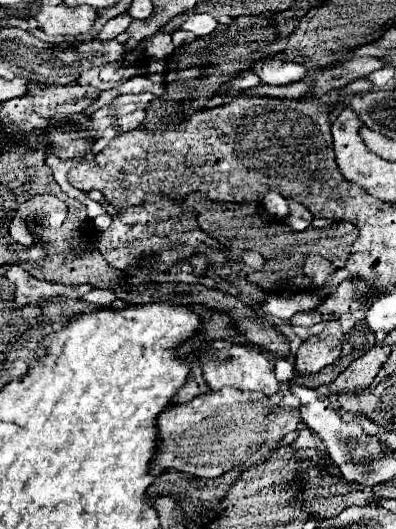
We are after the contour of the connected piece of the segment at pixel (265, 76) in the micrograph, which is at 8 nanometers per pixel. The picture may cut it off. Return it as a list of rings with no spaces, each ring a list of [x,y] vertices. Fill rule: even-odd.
[[[265,59],[259,63],[251,63],[251,71],[257,73],[261,83],[267,85],[289,85],[301,81],[307,75],[303,65],[291,61],[279,61],[279,59]]]

